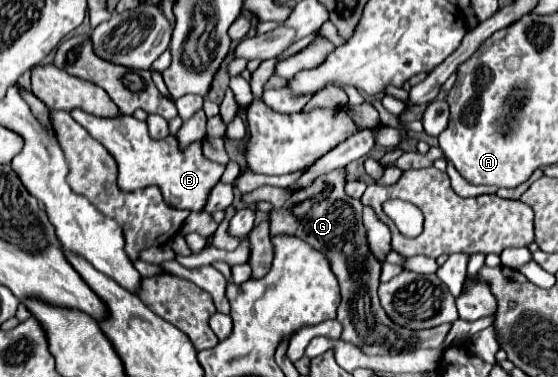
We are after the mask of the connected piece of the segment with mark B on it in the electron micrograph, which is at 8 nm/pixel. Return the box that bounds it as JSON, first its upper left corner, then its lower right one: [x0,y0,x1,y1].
[72,110,224,212]

